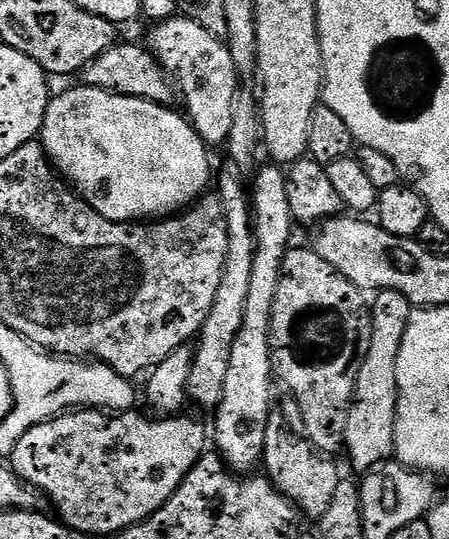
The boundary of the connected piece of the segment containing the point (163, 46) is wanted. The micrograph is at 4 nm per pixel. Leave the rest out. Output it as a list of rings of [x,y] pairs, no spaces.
[[[183,16],[167,18],[165,22],[155,23],[151,29],[146,45],[172,79],[182,102],[184,98],[184,106],[188,109],[186,117],[196,129],[197,136],[209,148],[223,147],[230,136],[230,127],[234,125],[236,100],[242,90],[242,79],[234,66],[234,56],[230,56],[227,45],[221,39],[210,36],[202,24],[194,24],[194,20]]]

